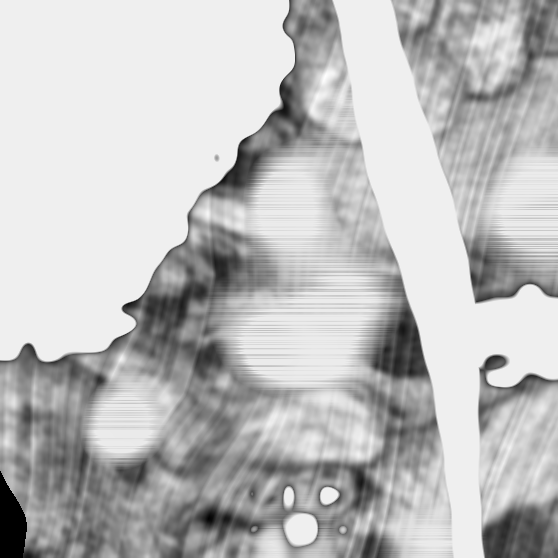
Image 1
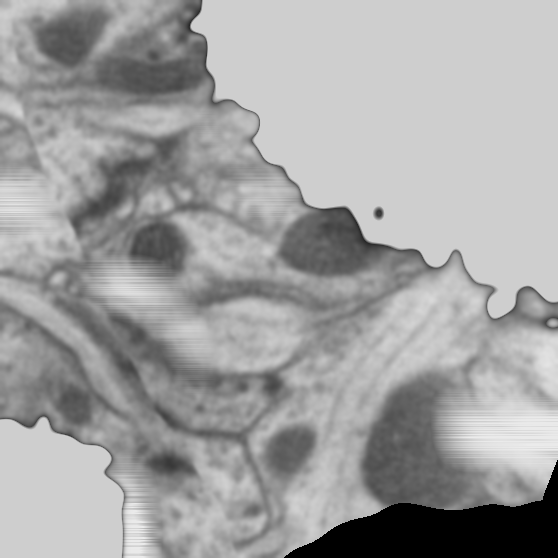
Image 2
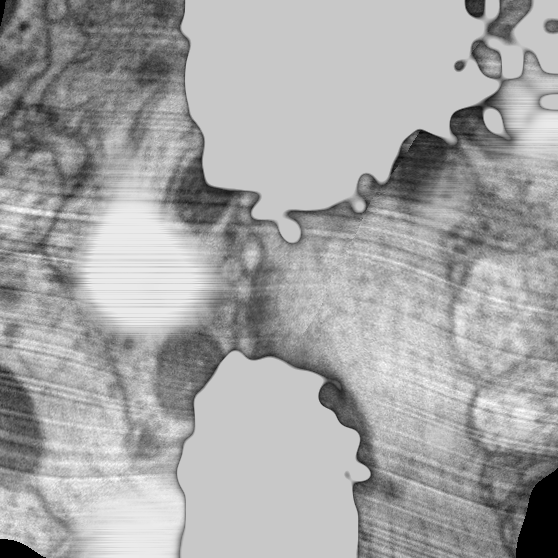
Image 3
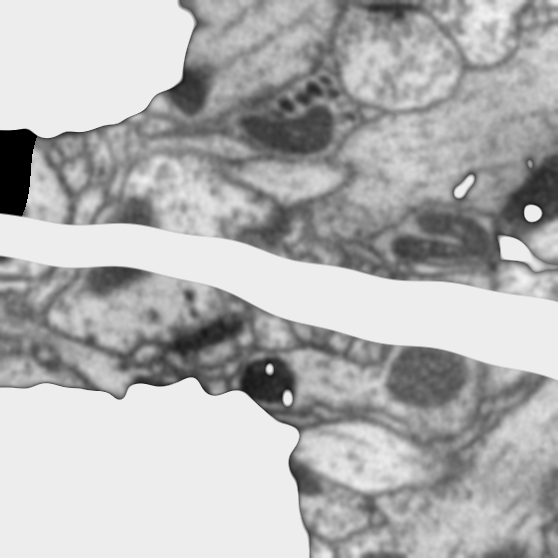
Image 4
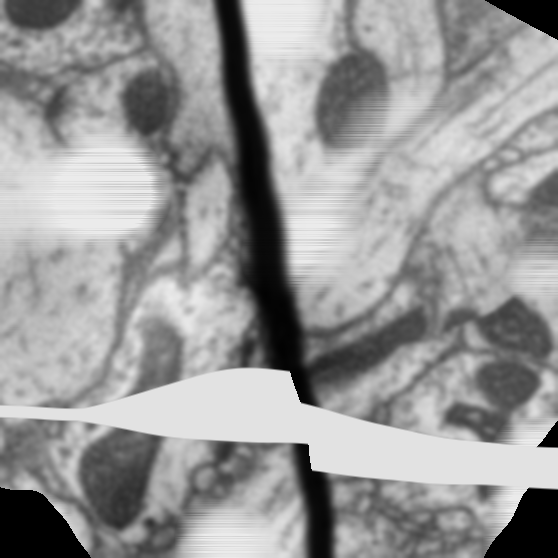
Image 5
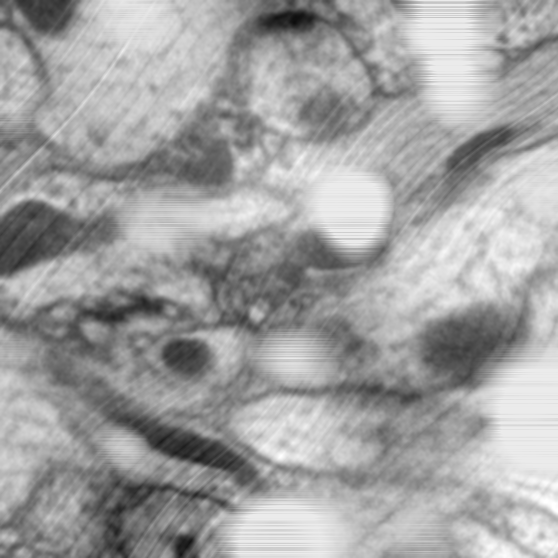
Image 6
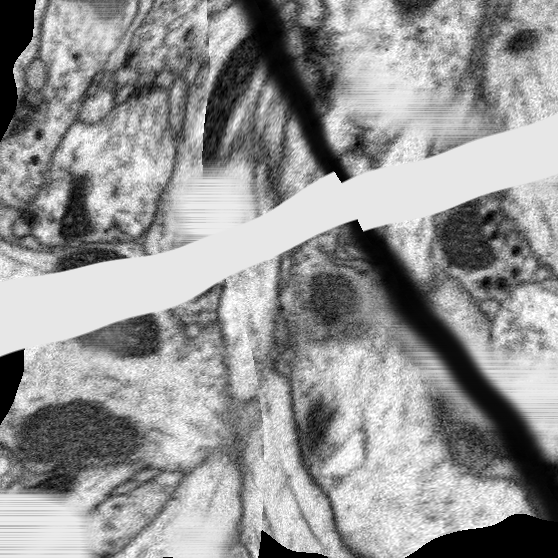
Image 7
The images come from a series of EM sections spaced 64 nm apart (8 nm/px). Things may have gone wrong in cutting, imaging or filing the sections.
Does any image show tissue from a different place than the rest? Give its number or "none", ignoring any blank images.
none

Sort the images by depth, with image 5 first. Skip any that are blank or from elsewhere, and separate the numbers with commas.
5, 6, 7, 4, 2, 1, 3

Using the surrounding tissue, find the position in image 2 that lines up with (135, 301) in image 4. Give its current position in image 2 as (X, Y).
(44, 236)

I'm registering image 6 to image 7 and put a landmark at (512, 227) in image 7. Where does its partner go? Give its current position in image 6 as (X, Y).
(188, 123)

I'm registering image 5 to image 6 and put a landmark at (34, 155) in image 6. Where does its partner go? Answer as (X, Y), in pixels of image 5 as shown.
(40, 436)

